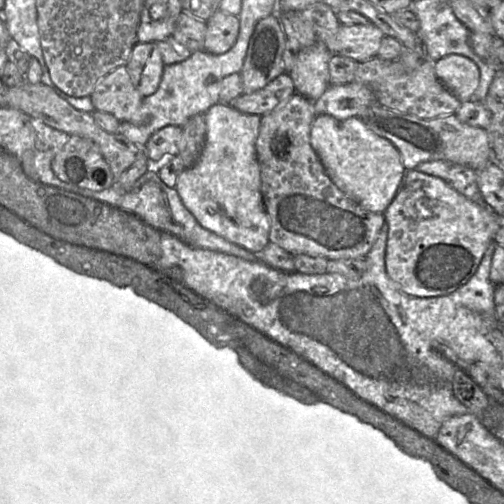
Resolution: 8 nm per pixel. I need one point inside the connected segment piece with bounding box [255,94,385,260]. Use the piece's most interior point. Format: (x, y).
(308, 214)

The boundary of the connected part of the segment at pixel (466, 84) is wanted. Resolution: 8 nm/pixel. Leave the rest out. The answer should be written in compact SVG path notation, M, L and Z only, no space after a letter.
M451 54L434 63L438 79L459 101L470 101L480 81L478 66L471 59Z

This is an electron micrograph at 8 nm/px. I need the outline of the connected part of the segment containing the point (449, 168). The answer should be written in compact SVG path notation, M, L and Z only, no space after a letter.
M445 160L422 162L417 165L416 169L443 179L469 200L486 205L478 188L477 171L474 169Z

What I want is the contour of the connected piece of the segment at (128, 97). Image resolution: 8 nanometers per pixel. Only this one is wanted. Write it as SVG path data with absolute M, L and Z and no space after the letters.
M125 66L101 77L90 95L95 110L109 113L121 122L144 125L150 116L142 107L142 96L134 87Z

